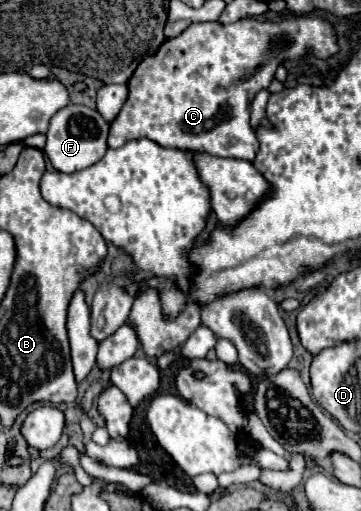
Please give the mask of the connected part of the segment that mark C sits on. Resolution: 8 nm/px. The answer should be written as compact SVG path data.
M292 17L280 23L258 19L238 19L230 25L218 21L192 23L182 35L164 41L156 53L144 57L136 67L128 79L128 99L118 117L110 123L108 147L116 149L132 139L150 139L166 149L194 149L218 157L254 161L258 139L250 125L252 99L260 89L270 85L280 63L286 59L298 59L308 51L322 59L338 51L336 33L328 21L320 17Z

